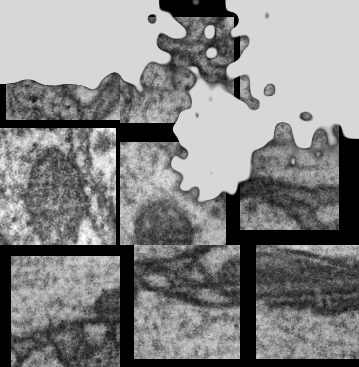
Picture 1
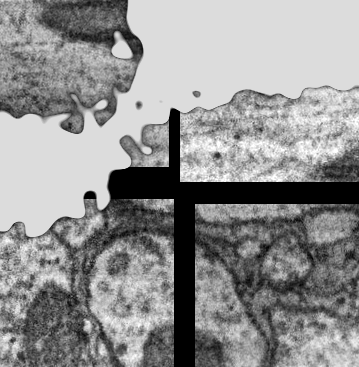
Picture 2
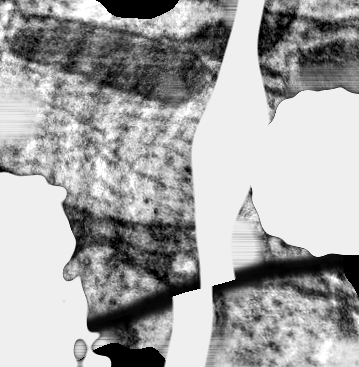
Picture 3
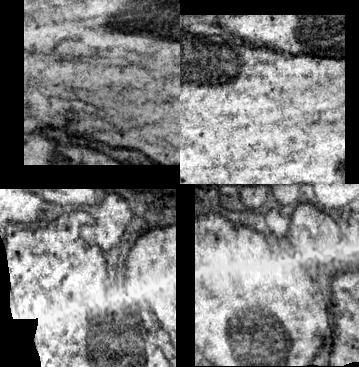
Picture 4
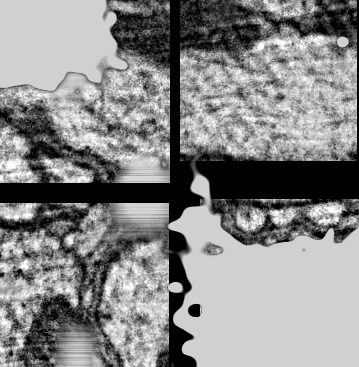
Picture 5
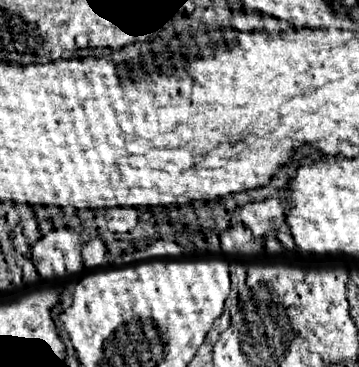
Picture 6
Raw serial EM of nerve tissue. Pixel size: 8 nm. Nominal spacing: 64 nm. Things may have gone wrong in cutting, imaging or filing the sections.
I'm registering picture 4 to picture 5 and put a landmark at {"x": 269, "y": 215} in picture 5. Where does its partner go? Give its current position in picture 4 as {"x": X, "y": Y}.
{"x": 272, "y": 191}

